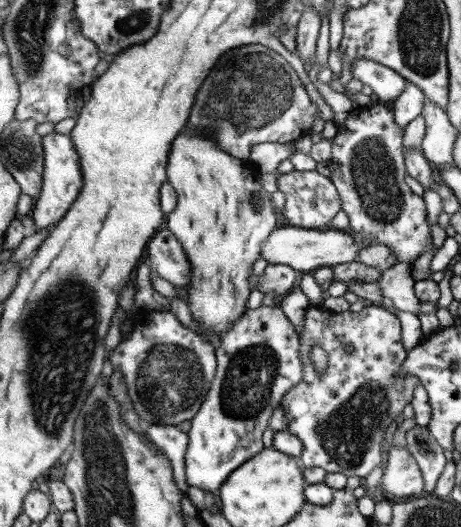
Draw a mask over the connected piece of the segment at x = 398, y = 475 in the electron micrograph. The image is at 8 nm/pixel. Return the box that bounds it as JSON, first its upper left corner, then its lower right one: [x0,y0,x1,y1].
[381,444,425,498]

